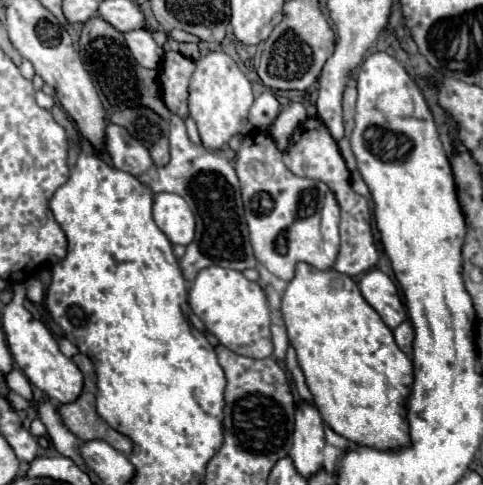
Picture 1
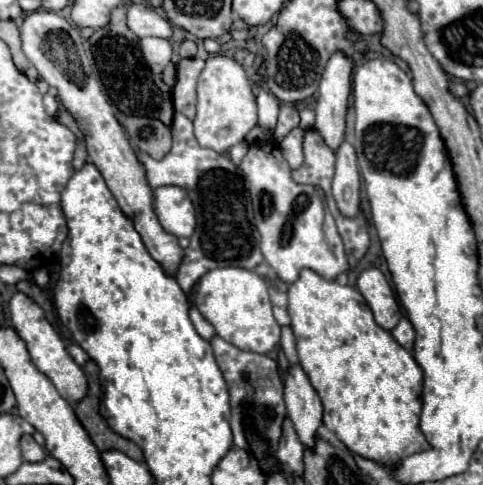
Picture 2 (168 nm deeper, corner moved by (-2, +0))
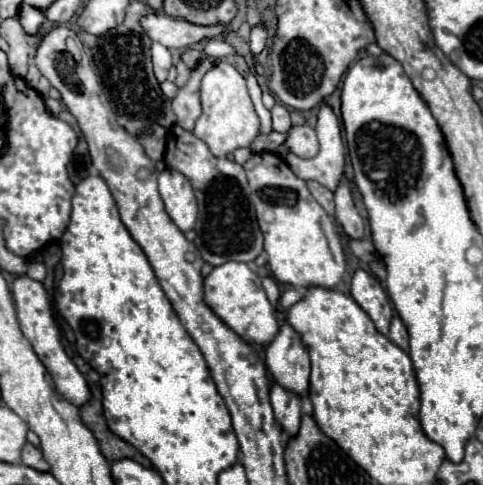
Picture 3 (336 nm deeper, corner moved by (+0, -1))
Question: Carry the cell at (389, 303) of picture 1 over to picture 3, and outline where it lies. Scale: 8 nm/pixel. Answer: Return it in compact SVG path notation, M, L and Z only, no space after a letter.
M358 269L350 283L350 295L368 313L376 329L382 335L386 335L390 327L390 319L392 319L392 303L386 291L382 289L380 281L372 277L368 271Z

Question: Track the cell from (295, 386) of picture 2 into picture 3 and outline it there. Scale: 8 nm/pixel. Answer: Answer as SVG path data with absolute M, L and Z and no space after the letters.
M282 323L278 335L266 347L266 367L274 381L282 383L282 387L290 387L290 391L298 391L298 395L308 393L308 351L290 323Z

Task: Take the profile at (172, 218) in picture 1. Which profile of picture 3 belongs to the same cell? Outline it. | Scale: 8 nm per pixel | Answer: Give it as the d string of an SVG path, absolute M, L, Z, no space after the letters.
M164 169L158 177L158 189L160 189L162 201L166 205L166 213L170 215L170 219L182 231L194 229L198 203L196 203L190 179L178 173L176 169Z

